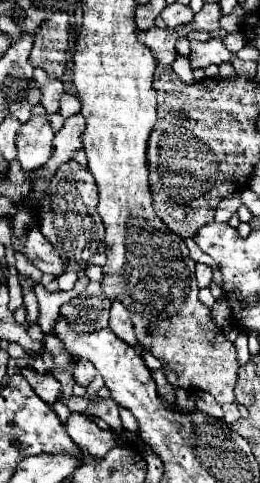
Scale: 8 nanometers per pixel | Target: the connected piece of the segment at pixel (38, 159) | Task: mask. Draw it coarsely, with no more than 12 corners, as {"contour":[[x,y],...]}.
{"contour":[[30,116],[16,136],[18,160],[36,170],[52,156],[48,116]]}

